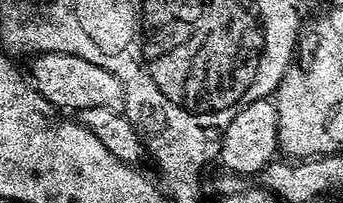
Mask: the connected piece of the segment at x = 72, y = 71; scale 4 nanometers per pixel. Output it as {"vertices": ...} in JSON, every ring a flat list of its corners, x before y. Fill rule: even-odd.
{"vertices":[[44,52,31,59,33,87,39,90,44,98,58,110,64,112,79,112,91,106,107,107,115,112,123,111,124,88,116,76,100,66,94,66,77,55,61,52]]}

